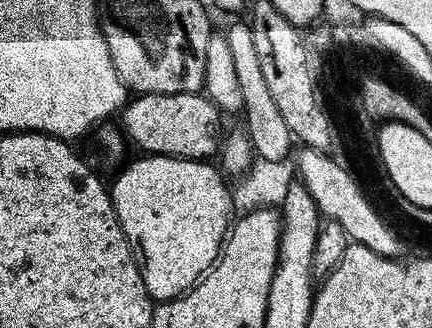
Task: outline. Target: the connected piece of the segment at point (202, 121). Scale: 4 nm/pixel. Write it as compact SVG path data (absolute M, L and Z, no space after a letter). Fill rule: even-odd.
M148 92L133 97L121 109L121 131L125 139L143 153L156 156L178 156L182 160L206 160L217 153L222 136L222 116L209 96L197 92L160 94ZM222 136L222 137L221 137ZM219 139L219 140L218 140Z

